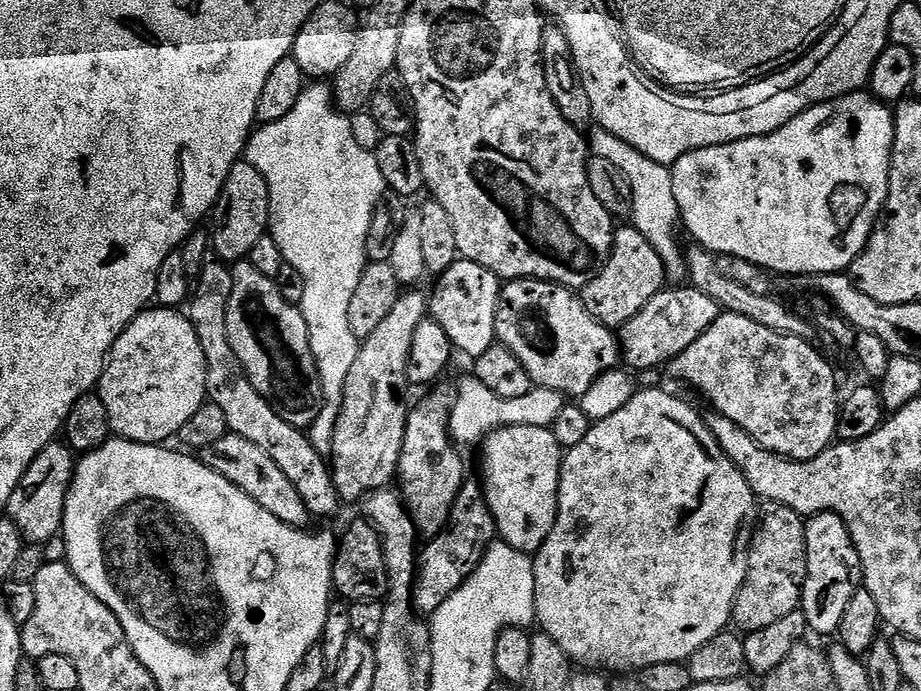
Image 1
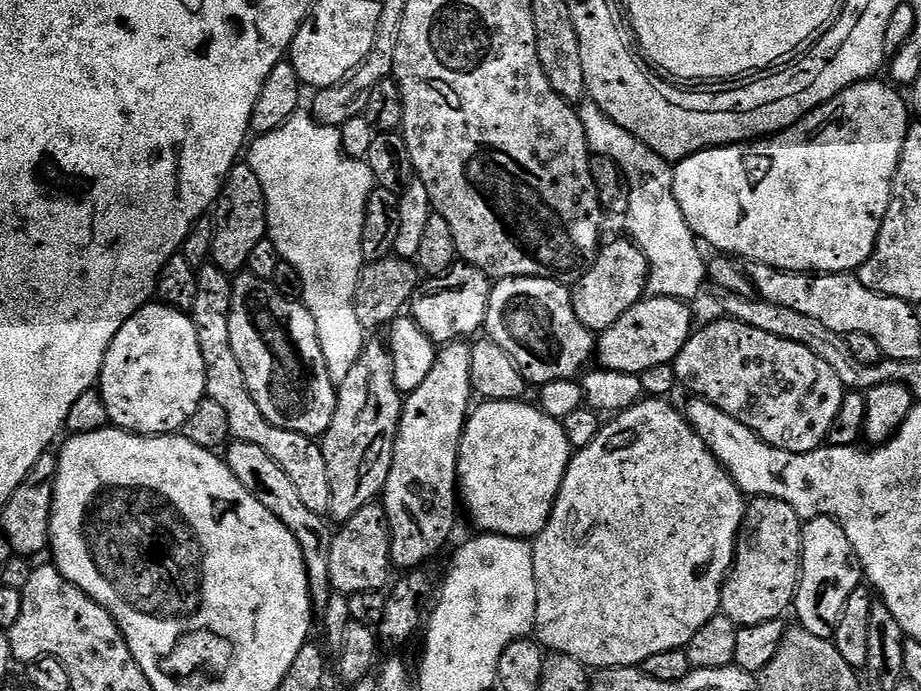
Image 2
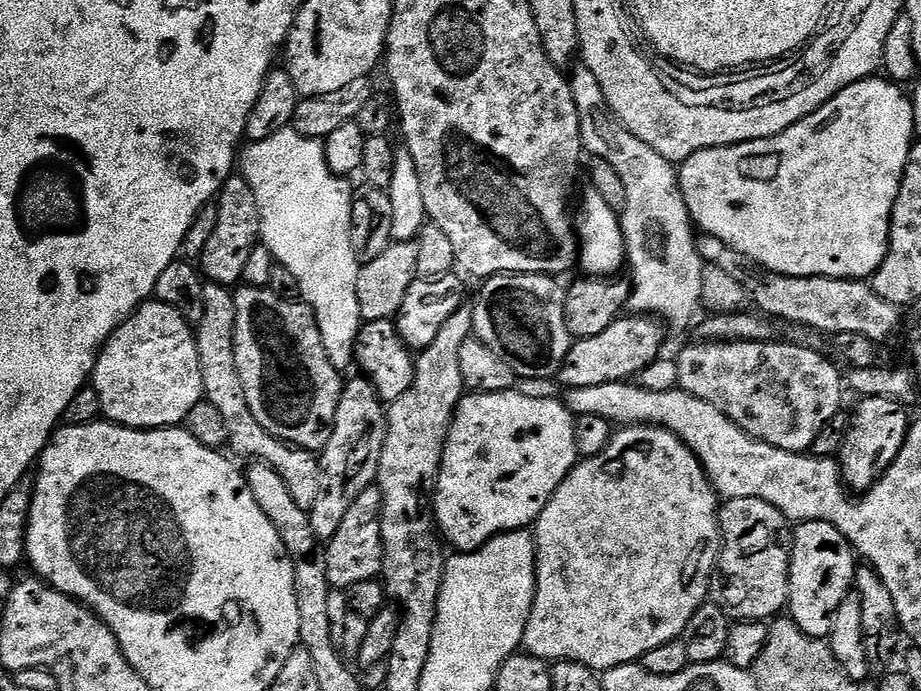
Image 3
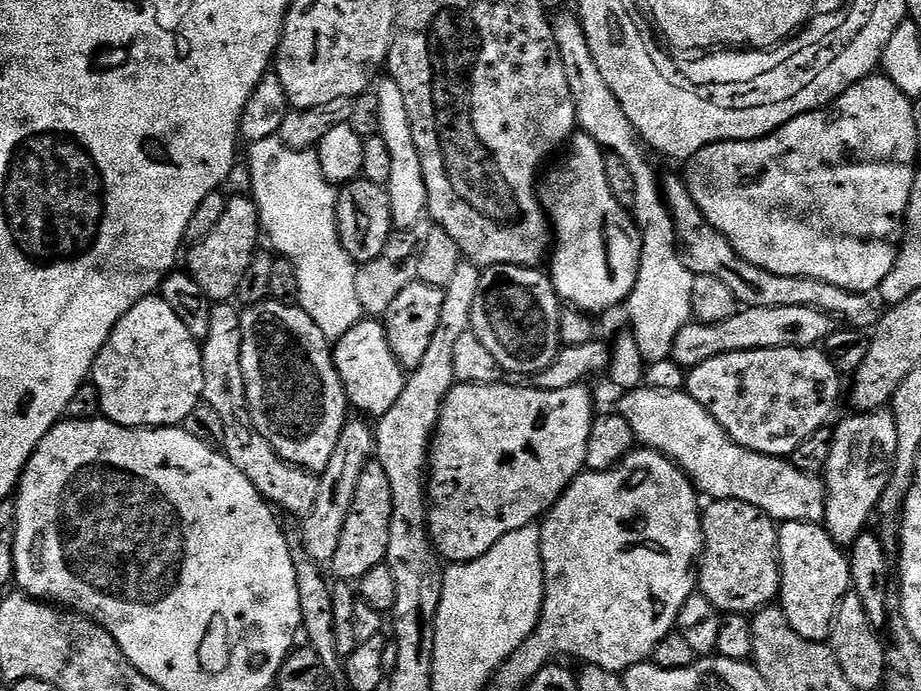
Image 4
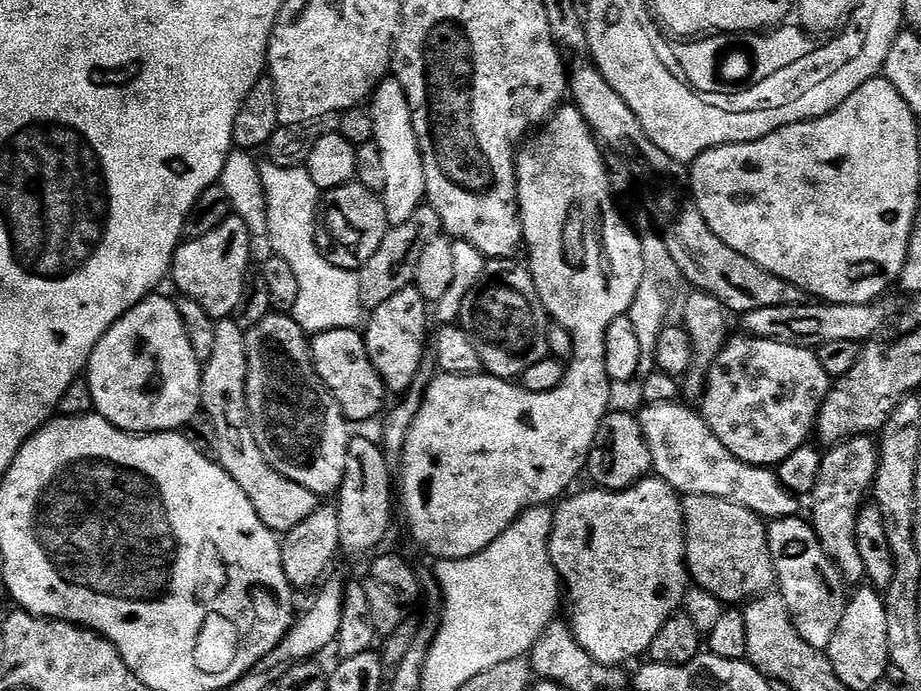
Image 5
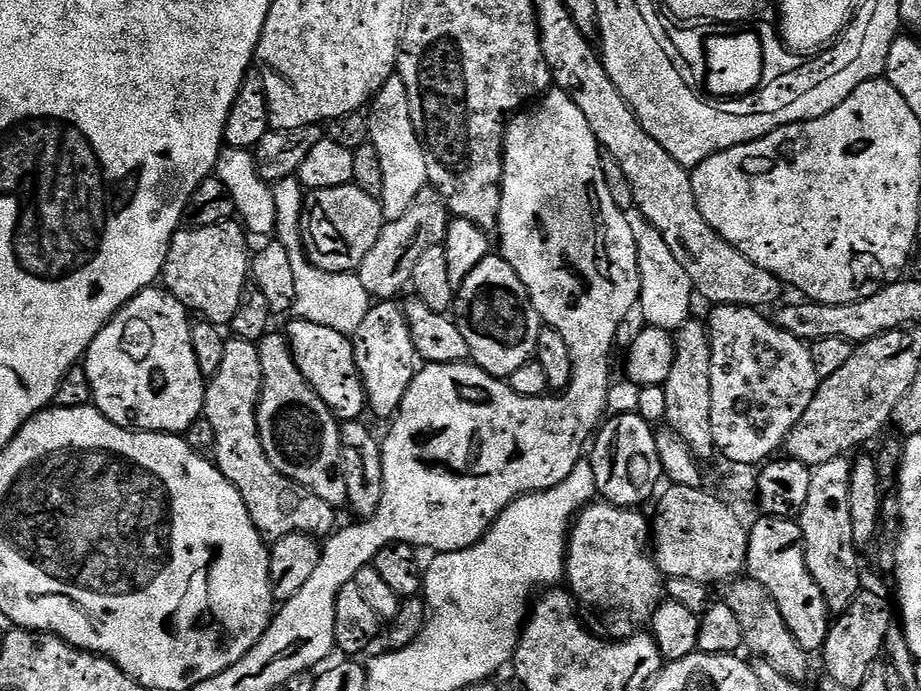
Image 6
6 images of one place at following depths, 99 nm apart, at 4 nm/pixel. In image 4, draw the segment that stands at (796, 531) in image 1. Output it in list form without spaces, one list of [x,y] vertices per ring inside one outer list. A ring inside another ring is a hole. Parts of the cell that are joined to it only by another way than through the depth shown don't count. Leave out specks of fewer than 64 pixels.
[[[712,500],[703,517],[706,547],[698,564],[698,592],[721,614],[755,614],[780,595],[780,533],[777,521],[758,506],[737,500]]]

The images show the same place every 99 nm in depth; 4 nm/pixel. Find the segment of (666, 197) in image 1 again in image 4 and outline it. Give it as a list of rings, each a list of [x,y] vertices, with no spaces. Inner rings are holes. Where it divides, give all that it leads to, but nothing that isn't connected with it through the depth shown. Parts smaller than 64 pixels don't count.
[[[572,10],[566,11],[557,11],[551,17],[552,33],[558,54],[562,54],[570,94],[574,94],[579,131],[597,140],[605,153],[622,158],[622,162],[626,162],[626,170],[630,170],[630,175],[634,177],[634,206],[631,211],[638,229],[640,269],[634,290],[626,301],[627,327],[637,340],[638,351],[645,365],[660,364],[671,357],[678,330],[693,319],[692,299],[696,277],[680,257],[672,215],[664,203],[662,180],[659,175],[656,177],[656,168],[648,161],[649,149],[642,143],[630,118],[626,118],[626,110],[622,110],[610,86],[606,86],[606,78],[602,78],[602,73],[598,71],[598,62],[594,62],[594,54],[590,54],[590,42],[586,42],[586,30],[580,25],[579,15]]]

